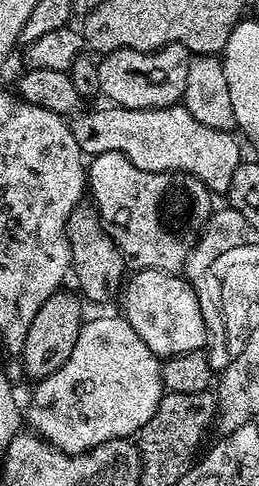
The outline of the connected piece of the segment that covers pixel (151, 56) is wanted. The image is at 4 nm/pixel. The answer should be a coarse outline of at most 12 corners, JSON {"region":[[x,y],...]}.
{"region":[[110,51],[99,89],[116,107],[174,107],[192,52]]}

